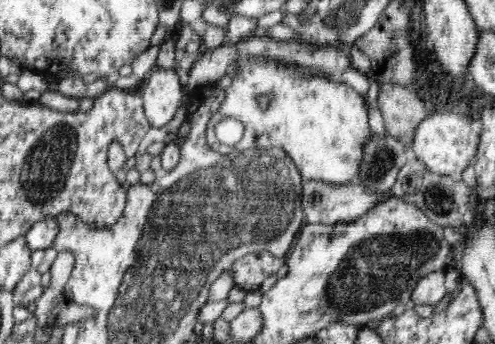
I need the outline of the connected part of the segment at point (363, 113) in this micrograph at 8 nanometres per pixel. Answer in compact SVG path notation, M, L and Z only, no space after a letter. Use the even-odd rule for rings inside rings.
M253 56L251 59L236 63L236 66L227 72L227 74L234 73L234 76L231 86L226 89L225 99L216 110L215 116L209 120L206 132L207 143L219 153L225 152L226 147L218 142L215 135L215 126L221 119L239 120L244 125L244 136L230 150L246 153L251 147L259 149L277 147L291 157L303 179L337 186L358 183L359 166L363 162L363 145L372 136L366 102L361 94L358 94L351 86L341 83L336 76L320 74L320 76L309 77L292 68L287 68L286 64L293 63L281 63L265 56ZM261 96L267 96L270 99L269 106L265 109L257 102Z

